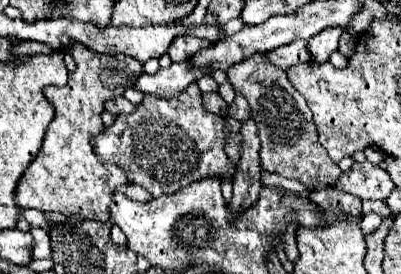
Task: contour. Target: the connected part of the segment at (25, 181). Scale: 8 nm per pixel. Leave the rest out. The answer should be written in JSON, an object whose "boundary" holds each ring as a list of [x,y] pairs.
{"boundary":[[[72,44],[76,72],[64,88],[46,88],[44,94],[56,108],[54,120],[46,128],[46,136],[38,156],[30,162],[16,186],[16,206],[20,210],[36,208],[40,212],[60,212],[64,216],[88,218],[96,222],[110,220],[110,200],[118,186],[130,184],[124,170],[116,164],[104,164],[96,158],[90,140],[104,132],[100,114],[108,98],[124,94],[126,88],[142,74],[142,64],[124,54],[98,54],[86,46]]]}

